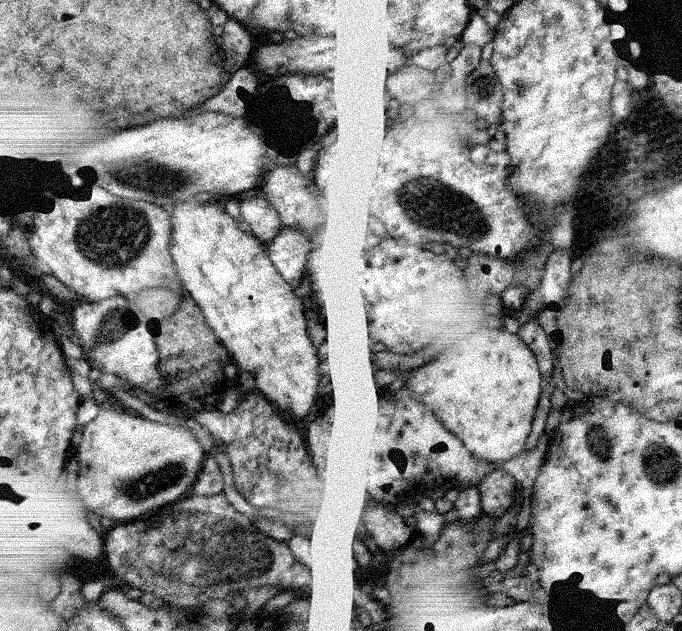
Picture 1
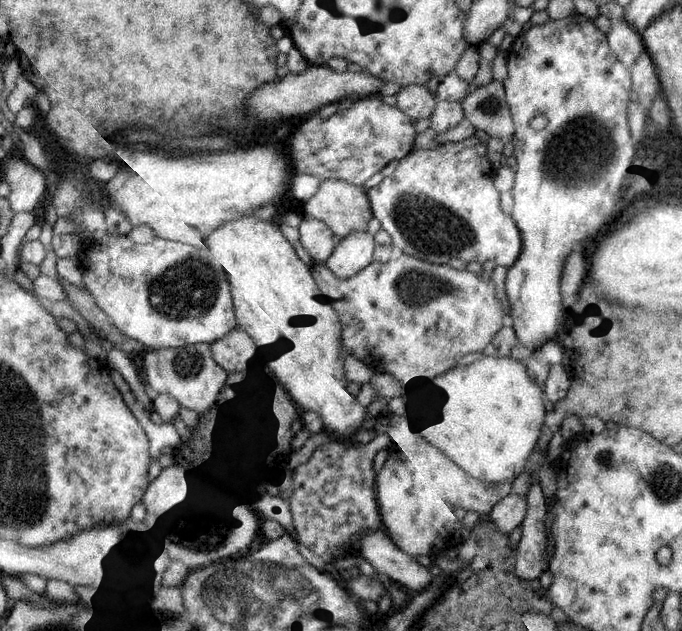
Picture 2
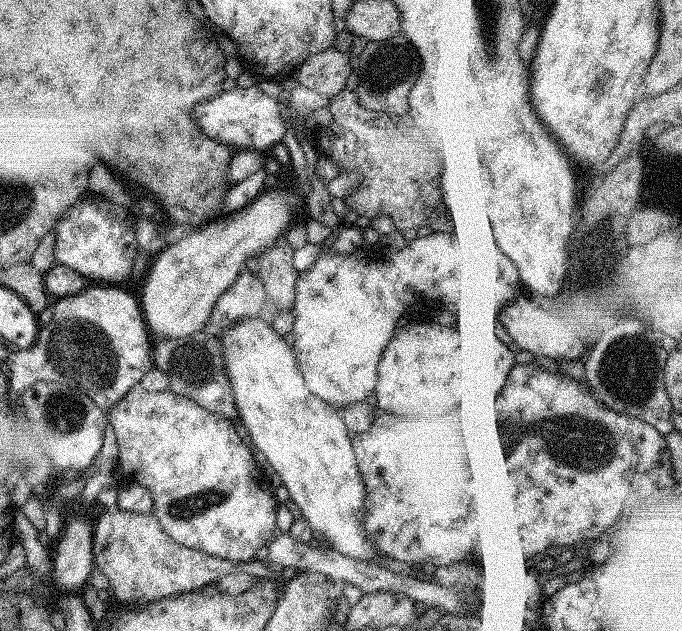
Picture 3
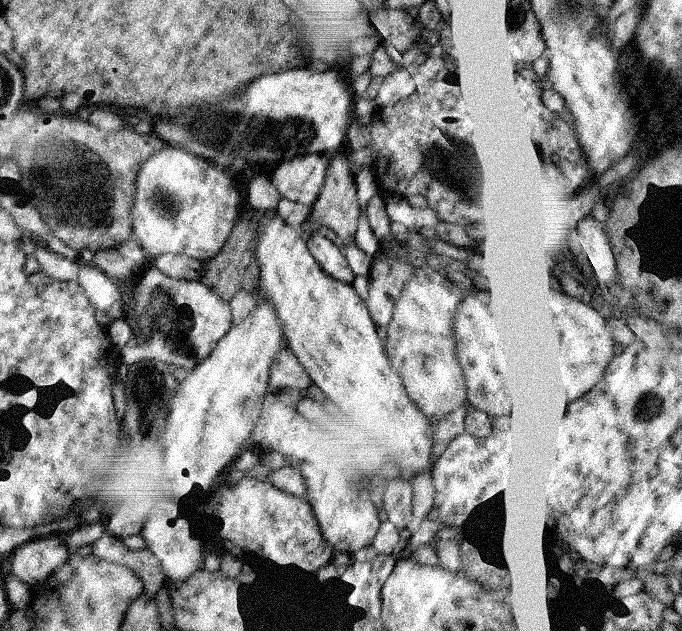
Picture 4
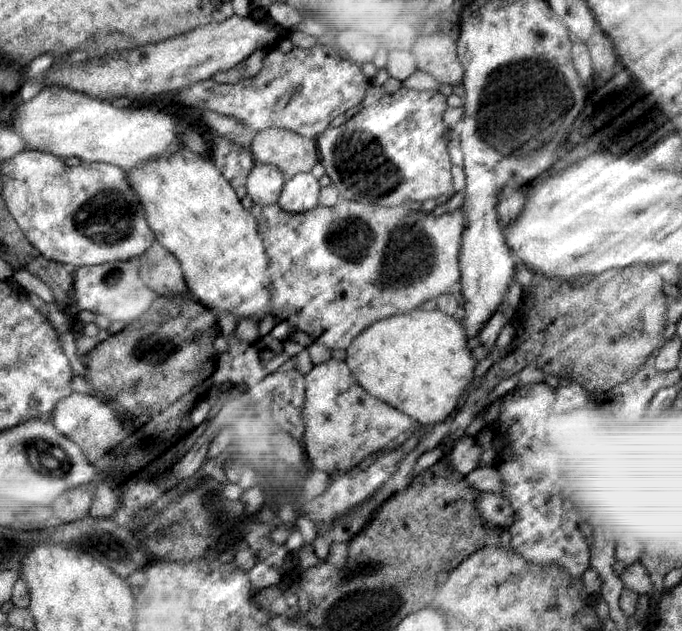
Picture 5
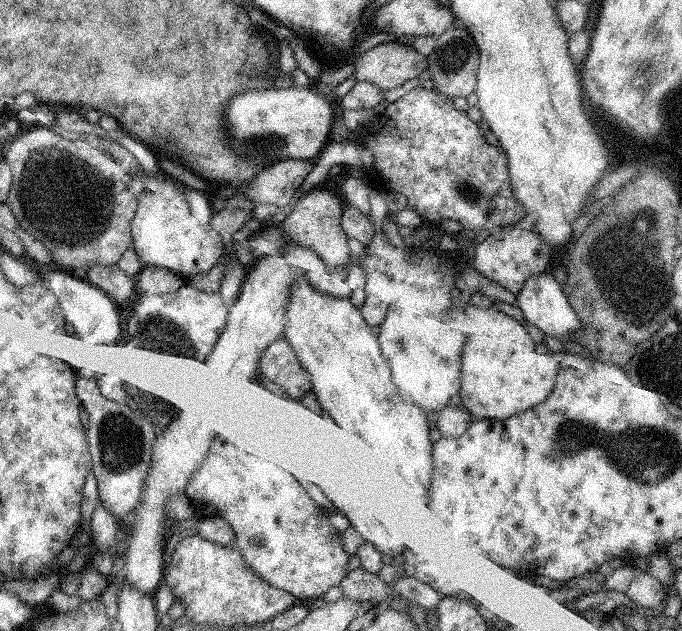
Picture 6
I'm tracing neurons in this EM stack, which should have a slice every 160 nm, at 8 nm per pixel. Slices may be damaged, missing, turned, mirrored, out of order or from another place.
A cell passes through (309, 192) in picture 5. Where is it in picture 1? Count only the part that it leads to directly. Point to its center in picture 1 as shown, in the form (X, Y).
(289, 251)

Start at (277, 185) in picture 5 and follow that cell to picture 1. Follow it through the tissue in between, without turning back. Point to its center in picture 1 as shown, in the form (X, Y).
(260, 215)

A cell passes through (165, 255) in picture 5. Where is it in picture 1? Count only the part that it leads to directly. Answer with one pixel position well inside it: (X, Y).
(157, 304)

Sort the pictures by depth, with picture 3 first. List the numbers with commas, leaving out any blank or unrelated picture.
3, 6, 4, 1, 2, 5

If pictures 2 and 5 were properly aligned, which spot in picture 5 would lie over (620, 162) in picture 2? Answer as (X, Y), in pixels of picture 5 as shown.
(564, 113)

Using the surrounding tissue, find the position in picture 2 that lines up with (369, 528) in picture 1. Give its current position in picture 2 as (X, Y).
(399, 577)

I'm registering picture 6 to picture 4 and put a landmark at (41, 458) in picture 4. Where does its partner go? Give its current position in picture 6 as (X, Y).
(16, 495)

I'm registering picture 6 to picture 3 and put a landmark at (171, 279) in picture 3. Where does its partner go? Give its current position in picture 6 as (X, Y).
(257, 278)

